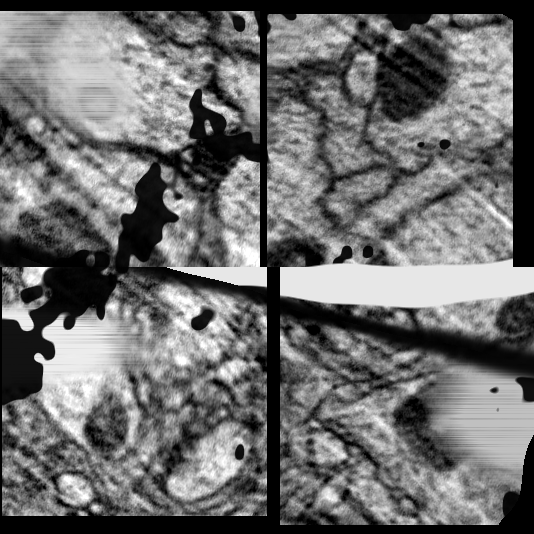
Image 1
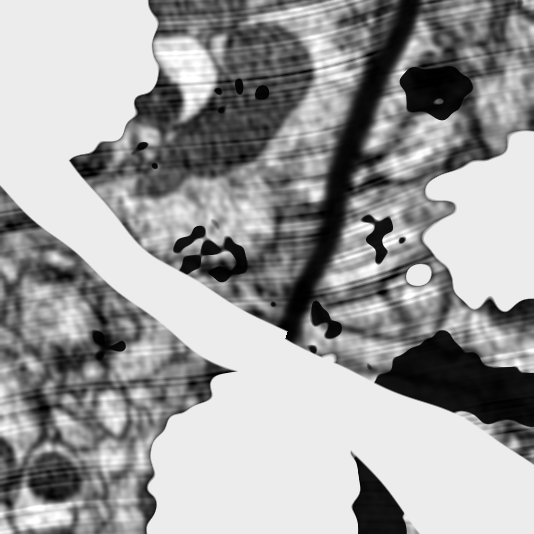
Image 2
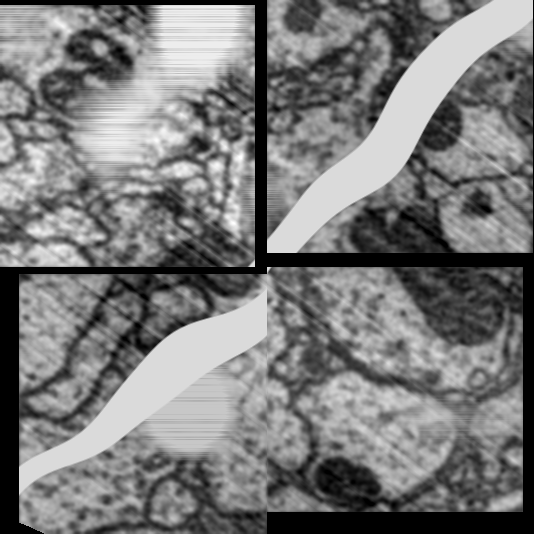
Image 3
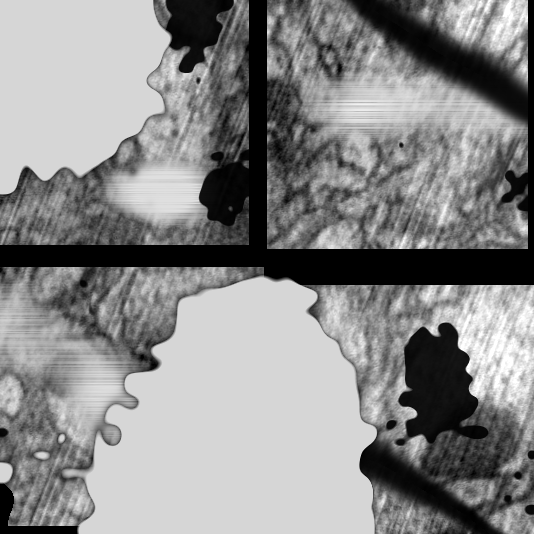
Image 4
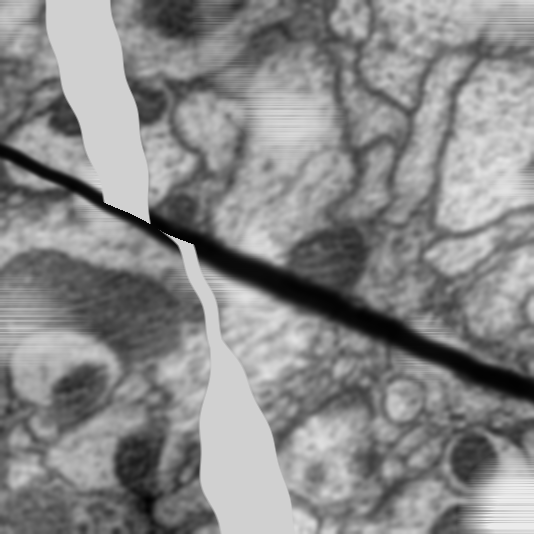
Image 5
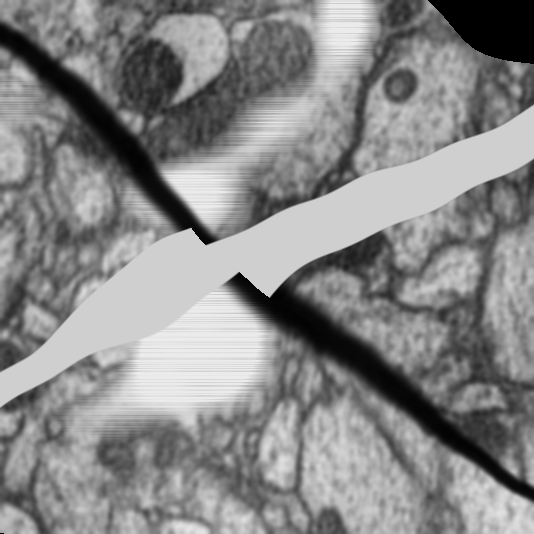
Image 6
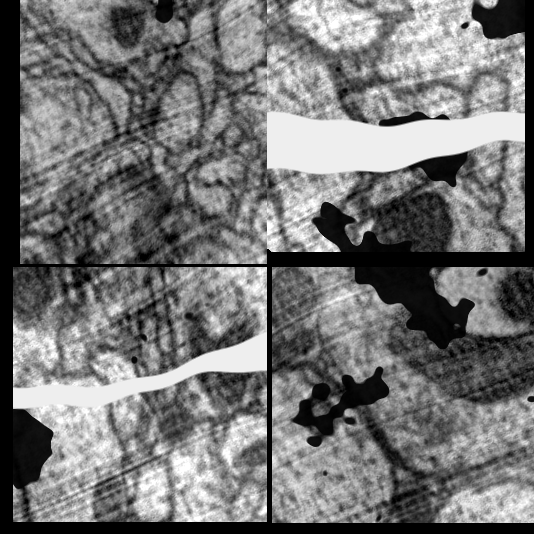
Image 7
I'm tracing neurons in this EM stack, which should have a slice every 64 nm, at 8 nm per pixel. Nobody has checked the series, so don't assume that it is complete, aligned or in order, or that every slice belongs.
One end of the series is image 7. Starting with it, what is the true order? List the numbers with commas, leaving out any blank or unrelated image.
7, 4, 1, 6, 2, 5, 3

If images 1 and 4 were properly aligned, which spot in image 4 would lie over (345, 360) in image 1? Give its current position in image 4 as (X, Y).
(464, 143)

